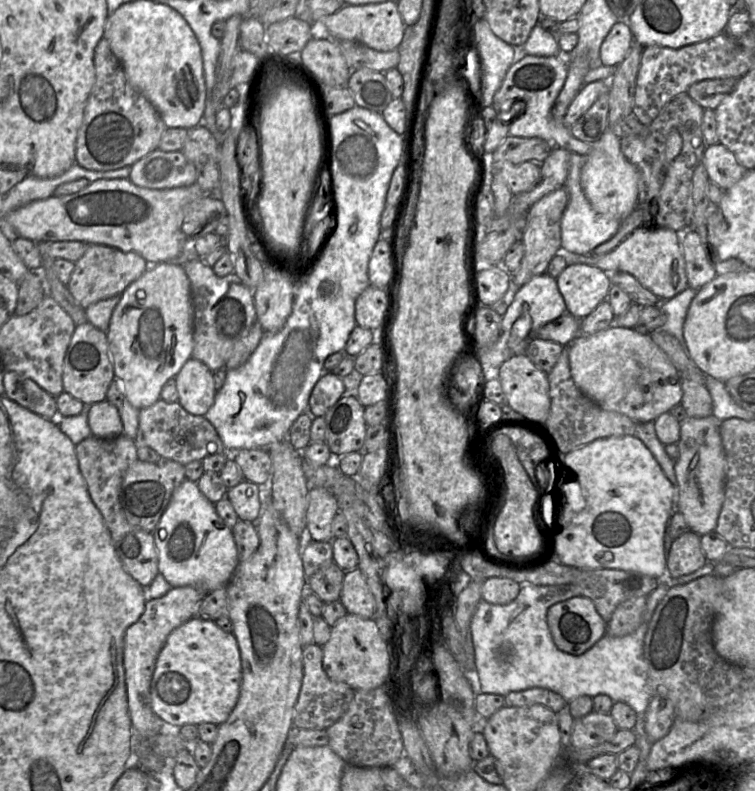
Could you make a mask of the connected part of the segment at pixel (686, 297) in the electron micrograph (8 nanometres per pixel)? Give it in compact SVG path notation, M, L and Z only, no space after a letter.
M687 287L682 292L669 300L664 300L662 304L657 305L661 311L666 315L667 320L665 324L657 329L674 336L684 346L683 326L686 315L692 300L697 294L698 290Z

